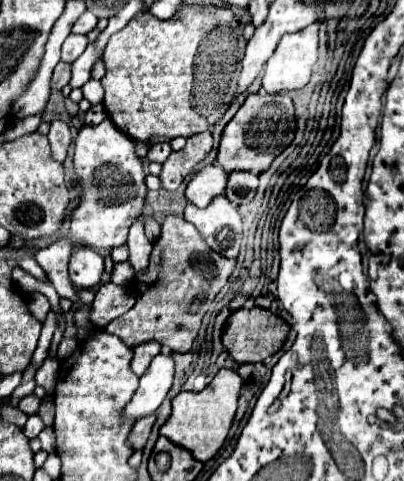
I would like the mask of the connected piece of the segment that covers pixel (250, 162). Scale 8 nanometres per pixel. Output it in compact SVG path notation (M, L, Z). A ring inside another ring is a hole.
M256 92L248 94L236 116L226 124L220 146L218 146L218 156L216 162L226 170L248 170L254 174L260 174L268 170L272 160L292 142L294 138L294 106L288 96L280 94L266 94L266 92Z

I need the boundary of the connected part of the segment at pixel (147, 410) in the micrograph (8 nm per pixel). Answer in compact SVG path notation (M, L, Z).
M158 354L152 364L148 366L148 370L140 376L140 386L134 392L134 398L126 404L126 410L122 410L122 418L144 418L146 414L154 414L158 410L158 406L162 404L162 400L166 398L170 386L174 380L174 360L168 354Z

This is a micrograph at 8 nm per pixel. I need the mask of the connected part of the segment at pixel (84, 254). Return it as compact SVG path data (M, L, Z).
M90 248L74 250L70 258L70 280L76 288L94 288L100 282L104 258Z

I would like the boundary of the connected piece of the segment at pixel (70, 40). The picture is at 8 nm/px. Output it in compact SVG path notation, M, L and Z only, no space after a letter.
M70 34L62 44L62 62L74 62L86 50L88 38L82 34Z

